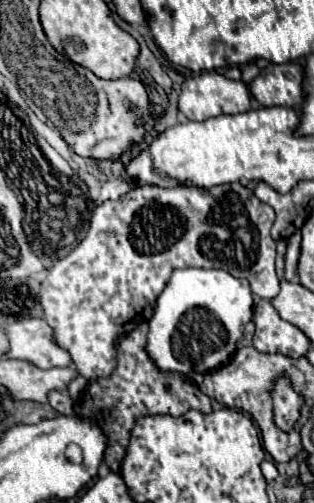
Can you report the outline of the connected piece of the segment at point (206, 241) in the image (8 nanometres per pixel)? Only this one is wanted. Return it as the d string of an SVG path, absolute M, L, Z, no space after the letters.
M240 183L218 185L212 189L184 185L162 189L146 185L132 189L116 201L102 203L92 213L86 237L48 269L48 275L40 285L38 299L56 345L70 353L78 375L84 379L92 381L110 375L116 363L114 345L118 335L130 333L130 329L152 317L156 297L166 287L170 273L178 267L224 269L234 277L248 279L254 295L272 301L280 293L280 279L274 269L276 241L270 237L274 217L274 209Z

